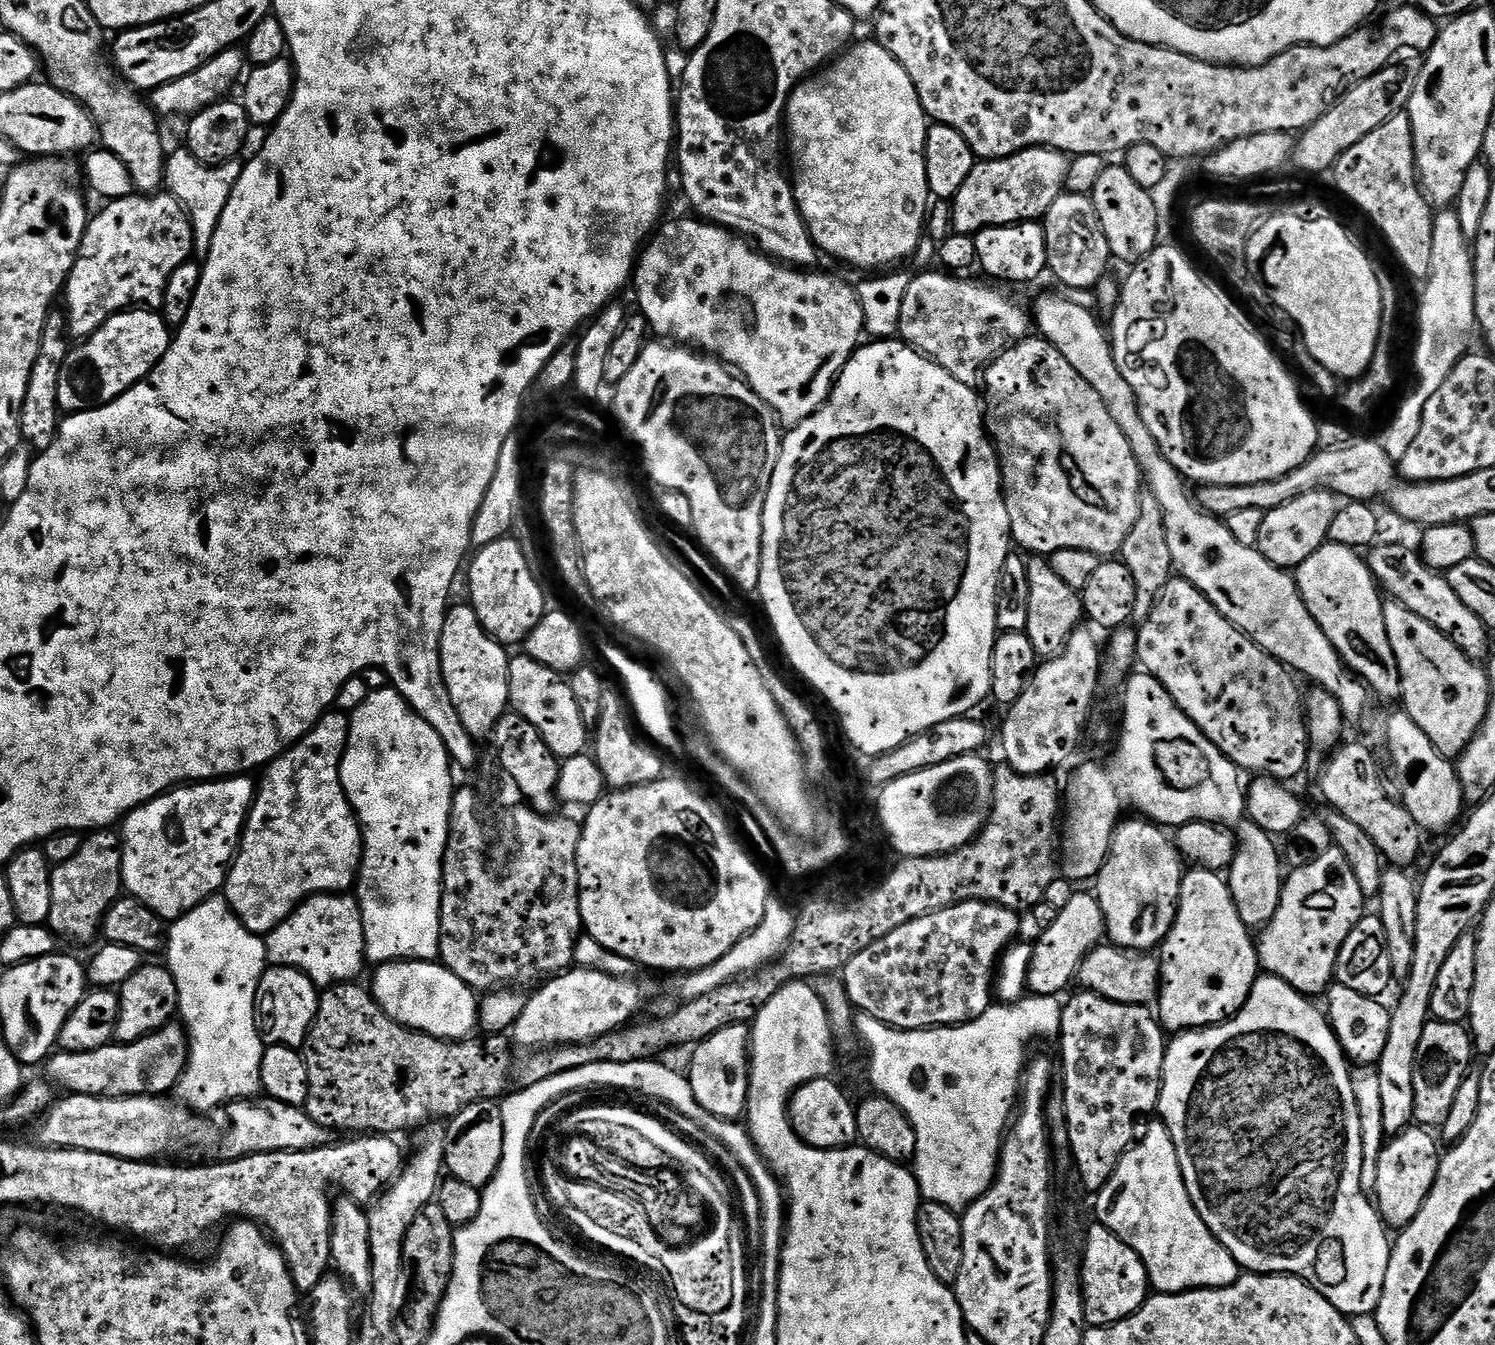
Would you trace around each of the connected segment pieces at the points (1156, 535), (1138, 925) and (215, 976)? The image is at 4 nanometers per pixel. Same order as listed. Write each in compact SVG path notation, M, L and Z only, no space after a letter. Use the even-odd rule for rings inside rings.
M1145 491L1141 495L1138 520L1131 527L1130 534L1126 534L1126 542L1120 547L1118 556L1134 577L1136 597L1134 598L1132 620L1139 622L1150 614L1158 594L1162 594L1162 586L1166 586L1166 582L1173 579L1174 576L1170 546L1166 546L1166 526L1164 525L1162 506L1158 506L1158 498L1154 498L1152 492Z
M1147 818L1132 819L1136 820L1125 819L1116 825L1106 862L1094 878L1094 895L1100 903L1104 930L1111 943L1120 948L1156 950L1176 921L1180 884L1186 868L1180 849L1161 825Z
M217 894L209 899L206 899L199 904L194 910L190 910L181 916L167 929L166 932L166 953L168 952L168 960L166 959L166 967L171 970L174 982L178 986L178 998L180 1006L178 1016L186 1025L188 1034L188 1065L184 1068L184 1073L179 1078L179 1081L174 1089L175 1095L179 1097L183 1103L189 1108L201 1113L211 1113L211 1108L219 1109L221 1106L227 1105L234 1100L242 1100L252 1098L261 1091L260 1086L260 1071L262 1070L262 1054L266 1047L264 1039L260 1036L260 1031L256 1029L256 991L260 985L260 979L264 973L264 969L269 967L268 962L268 946L267 943L257 933L250 931L239 916L233 912L227 900L223 895Z

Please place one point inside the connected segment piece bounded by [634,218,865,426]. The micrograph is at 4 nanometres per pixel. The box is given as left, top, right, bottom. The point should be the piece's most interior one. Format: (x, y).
(788, 332)

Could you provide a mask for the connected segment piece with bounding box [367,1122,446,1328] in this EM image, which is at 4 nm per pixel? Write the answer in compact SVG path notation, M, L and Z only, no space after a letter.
M428 1122L419 1129L420 1137L417 1138L416 1153L407 1157L406 1163L399 1176L380 1193L378 1199L367 1209L370 1222L370 1254L372 1255L372 1301L368 1304L368 1316L376 1328L384 1328L393 1323L398 1312L398 1305L405 1299L406 1284L400 1281L400 1275L405 1275L404 1266L404 1239L410 1230L410 1222L422 1211L426 1204L431 1204L437 1199L444 1166L444 1133L445 1125L440 1122Z

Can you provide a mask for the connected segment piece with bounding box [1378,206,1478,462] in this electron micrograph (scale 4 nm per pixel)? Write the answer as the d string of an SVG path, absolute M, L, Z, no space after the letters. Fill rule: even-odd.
M1455 207L1439 209L1433 215L1430 270L1423 284L1424 293L1420 296L1420 309L1416 312L1416 349L1412 352L1412 364L1416 367L1416 389L1397 406L1396 417L1389 422L1388 429L1378 436L1382 450L1386 450L1393 462L1401 461L1406 450L1413 445L1421 429L1426 402L1469 351L1472 331L1475 333L1478 328L1474 252L1460 231Z

